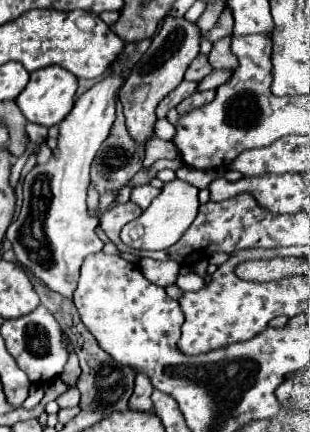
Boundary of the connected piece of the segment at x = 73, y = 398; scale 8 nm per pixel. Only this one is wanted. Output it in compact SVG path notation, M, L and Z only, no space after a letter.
M72 387L72 389L68 389L66 393L62 393L58 399L56 399L56 403L64 409L64 407L78 407L80 405L80 391L76 389L76 387Z

